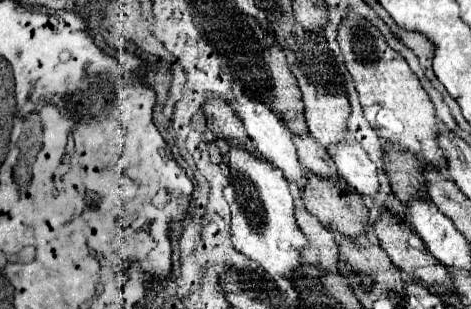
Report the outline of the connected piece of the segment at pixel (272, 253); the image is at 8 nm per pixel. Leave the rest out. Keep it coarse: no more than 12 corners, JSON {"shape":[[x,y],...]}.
{"shape":[[229,149],[233,247],[291,279],[307,245],[283,173]]}

